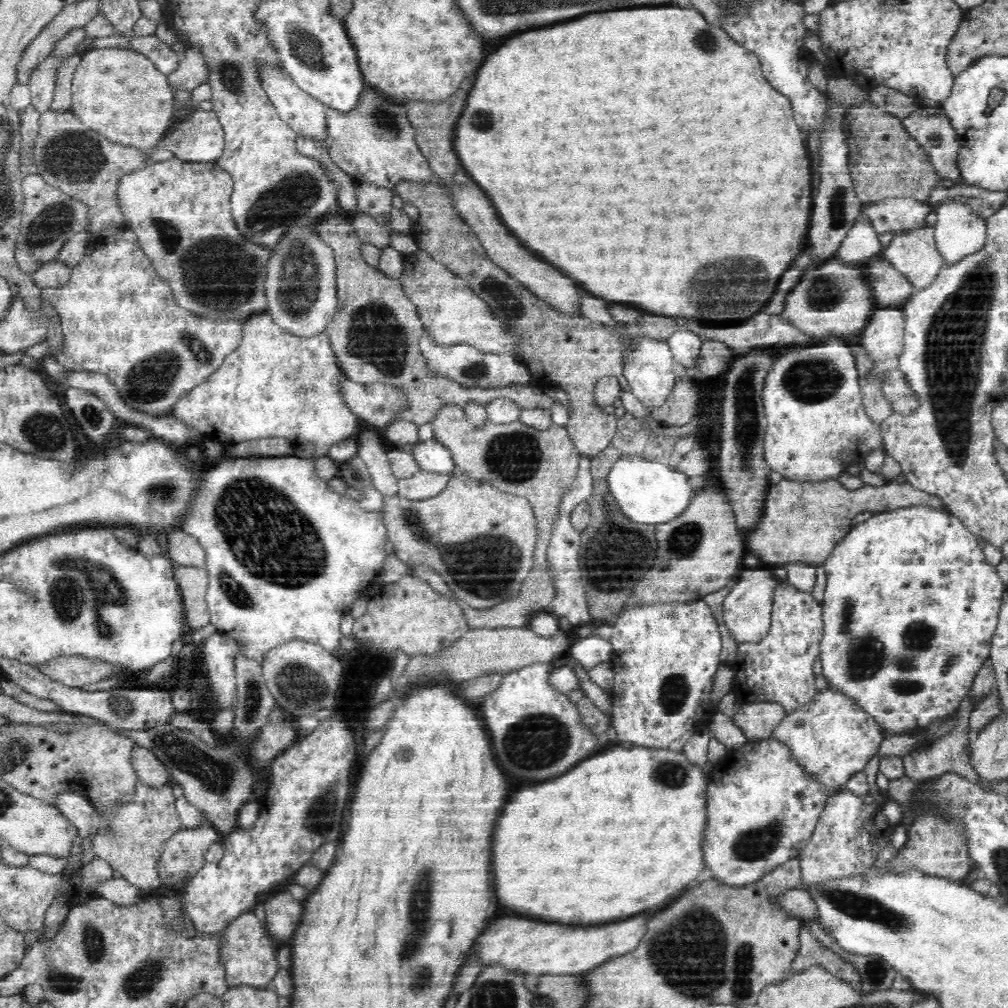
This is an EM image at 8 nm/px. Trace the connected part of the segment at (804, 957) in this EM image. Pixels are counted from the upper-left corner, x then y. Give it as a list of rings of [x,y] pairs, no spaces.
[[[803,926],[799,934],[800,948],[791,964],[793,974],[803,973],[804,970],[820,965],[828,973],[836,976],[840,981],[854,990],[861,990],[863,982],[856,966],[845,961],[834,951],[823,945],[810,933],[808,926]]]

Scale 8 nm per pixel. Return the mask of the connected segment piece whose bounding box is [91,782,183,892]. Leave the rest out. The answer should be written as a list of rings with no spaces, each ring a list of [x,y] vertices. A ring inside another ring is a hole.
[[[137,782],[135,790],[134,801],[101,813],[109,829],[105,833],[96,833],[91,843],[95,856],[109,862],[124,880],[154,892],[162,887],[158,876],[158,860],[161,860],[164,843],[183,826],[175,809],[176,798],[172,790],[153,788],[140,782]]]

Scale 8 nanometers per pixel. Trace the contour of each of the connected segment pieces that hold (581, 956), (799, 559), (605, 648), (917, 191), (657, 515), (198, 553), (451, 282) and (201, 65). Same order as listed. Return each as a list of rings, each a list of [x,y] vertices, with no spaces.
[[[656,910],[654,914],[640,913],[638,916],[628,917],[628,922],[616,922],[616,926],[596,926],[596,930],[568,930],[568,926],[552,926],[552,924],[532,921],[531,918],[506,917],[494,924],[489,923],[486,932],[478,937],[474,956],[478,956],[484,962],[484,966],[500,963],[507,970],[519,970],[523,976],[534,975],[537,978],[544,978],[544,976],[583,975],[614,957],[634,950],[641,936],[644,935],[650,916],[654,915],[656,915]]]
[[[782,479],[778,484],[770,484],[760,520],[745,534],[746,553],[754,553],[762,560],[762,565],[766,566],[784,566],[786,563],[823,565],[831,557],[835,546],[850,532],[852,522],[848,520],[853,520],[860,512],[886,510],[886,504],[894,500],[894,492],[888,488],[889,484],[887,482],[879,487],[863,485],[858,490],[847,490],[838,479],[822,479],[818,482]]]
[[[591,635],[578,639],[568,648],[566,656],[574,658],[587,671],[596,664],[610,662],[612,651],[613,646],[610,640]]]
[[[880,113],[878,116],[858,116],[846,128],[849,147],[848,167],[852,175],[856,196],[862,204],[882,200],[883,198],[914,198],[927,202],[930,192],[941,186],[940,176],[928,160],[926,150],[904,129],[902,119],[894,115]]]
[[[622,455],[613,463],[605,479],[618,509],[632,522],[656,524],[671,522],[684,513],[695,498],[688,475],[669,466],[665,459],[645,459],[640,455]]]
[[[172,530],[164,539],[165,553],[175,566],[205,568],[204,547],[192,535],[183,530]]]
[[[416,250],[404,255],[404,270],[401,271],[400,282],[405,296],[417,308],[417,316],[420,317],[425,332],[437,345],[466,343],[485,353],[516,356],[517,338],[511,336],[501,322],[497,322],[488,305],[464,280],[441,262],[430,258],[428,253]]]
[[[187,47],[185,57],[179,59],[173,72],[168,75],[170,91],[185,88],[191,92],[202,84],[209,84],[211,70],[204,57],[202,47]]]

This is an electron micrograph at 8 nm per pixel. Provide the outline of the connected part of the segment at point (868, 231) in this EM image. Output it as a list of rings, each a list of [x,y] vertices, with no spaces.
[[[859,216],[834,257],[843,262],[860,262],[869,256],[880,254],[883,249],[877,235],[871,222]]]

